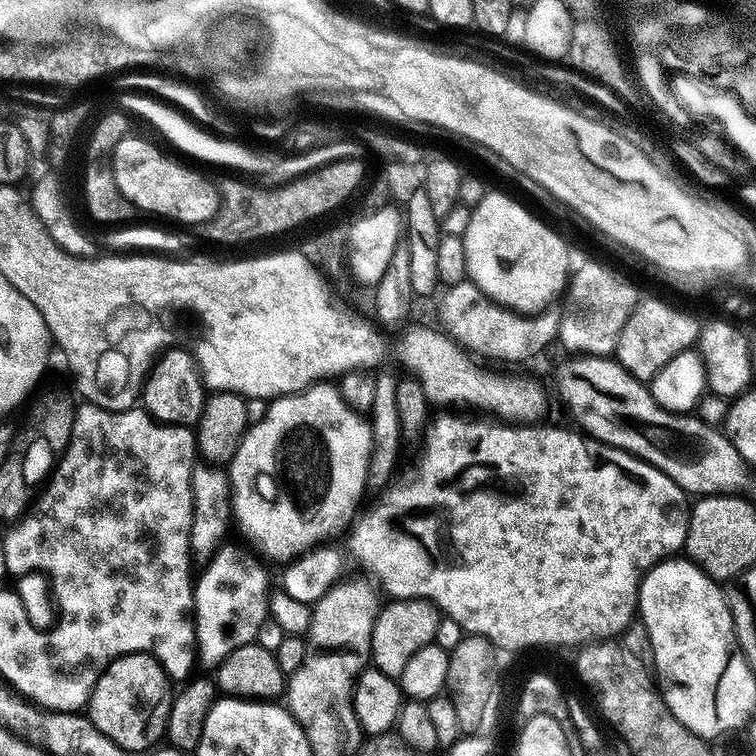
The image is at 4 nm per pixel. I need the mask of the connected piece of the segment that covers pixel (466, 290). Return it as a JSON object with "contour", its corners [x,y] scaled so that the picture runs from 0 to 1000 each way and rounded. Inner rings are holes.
{"contour":[[[618,368],[604,376],[591,377],[581,392],[581,433],[615,466],[631,472],[642,471],[635,472],[642,478],[668,476],[672,481],[683,481],[687,476],[704,476],[713,466],[722,464],[733,455],[741,442],[739,411],[721,410],[708,415],[680,413],[647,397],[643,389],[638,389],[635,380]]]}

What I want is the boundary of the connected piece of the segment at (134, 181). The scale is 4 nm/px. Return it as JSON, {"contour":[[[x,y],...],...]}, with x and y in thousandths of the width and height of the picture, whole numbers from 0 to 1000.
{"contour":[[[179,177],[164,180],[148,194],[146,221],[156,251],[161,251],[187,282],[202,280],[238,296],[263,299],[284,286],[291,275],[291,250],[284,242],[279,243],[267,229],[226,212],[214,197]]]}

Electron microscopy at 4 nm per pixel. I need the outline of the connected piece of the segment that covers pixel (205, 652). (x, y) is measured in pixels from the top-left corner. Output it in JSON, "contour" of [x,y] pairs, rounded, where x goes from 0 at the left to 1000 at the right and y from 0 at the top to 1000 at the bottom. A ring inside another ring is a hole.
{"contour":[[[304,720],[292,721],[269,750],[269,758],[266,762],[263,758],[255,776],[259,866],[261,877],[267,884],[284,885],[315,854],[335,851],[341,829],[354,819],[352,749],[331,734],[327,726],[319,725]]]}

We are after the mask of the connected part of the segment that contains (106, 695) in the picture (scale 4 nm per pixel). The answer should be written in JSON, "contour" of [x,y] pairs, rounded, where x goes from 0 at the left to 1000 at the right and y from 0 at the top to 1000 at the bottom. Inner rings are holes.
{"contour":[[[173,862],[140,881],[119,918],[114,946],[165,996],[190,995],[205,991],[218,978],[229,919],[229,901],[206,869],[198,862]]]}

